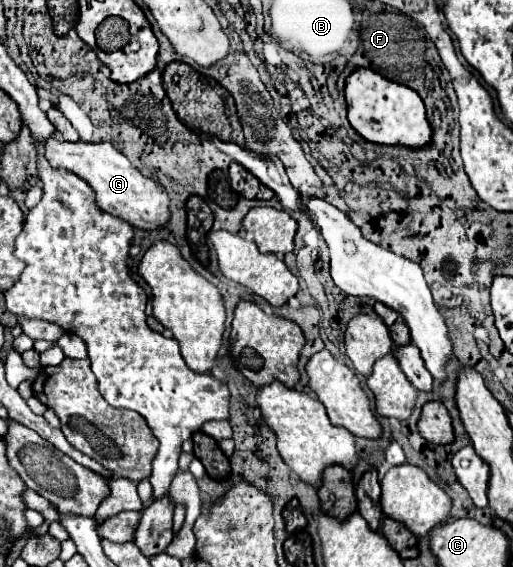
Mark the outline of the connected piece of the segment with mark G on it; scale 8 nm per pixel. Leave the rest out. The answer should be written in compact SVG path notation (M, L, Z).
M49 137L45 141L45 159L53 165L53 169L65 169L77 173L83 181L89 183L91 189L95 189L99 209L125 219L133 227L153 231L165 225L165 221L169 219L169 197L161 189L161 185L143 177L129 163L129 159L121 151L117 151L111 143L85 143L85 141L67 143L57 137Z

